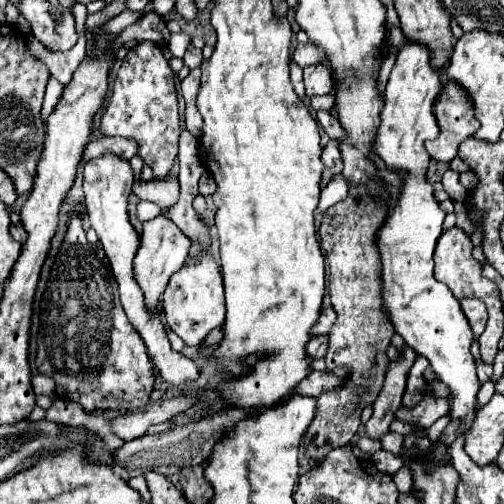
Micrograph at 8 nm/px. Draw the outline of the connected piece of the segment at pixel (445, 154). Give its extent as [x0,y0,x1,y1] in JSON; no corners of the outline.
[425,82,479,162]

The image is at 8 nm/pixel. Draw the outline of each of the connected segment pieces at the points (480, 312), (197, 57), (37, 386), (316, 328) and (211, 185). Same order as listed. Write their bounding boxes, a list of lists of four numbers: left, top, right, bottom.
[[459,300,487,338],[183,46,203,68],[33,374,55,396],[311,306,335,336],[199,170,217,196]]

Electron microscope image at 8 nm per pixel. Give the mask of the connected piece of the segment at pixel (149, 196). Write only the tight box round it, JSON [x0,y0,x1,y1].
[133,176,179,206]

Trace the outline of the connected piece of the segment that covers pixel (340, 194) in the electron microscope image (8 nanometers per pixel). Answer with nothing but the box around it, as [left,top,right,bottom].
[319,174,347,212]

